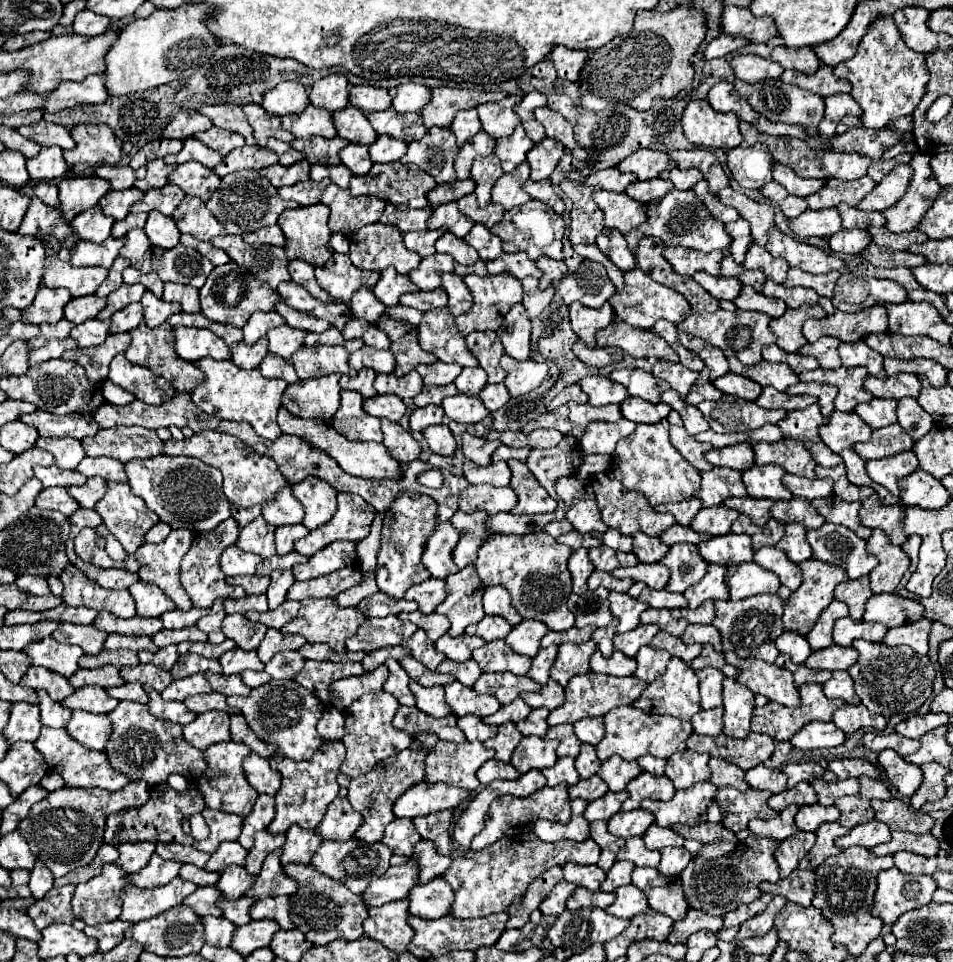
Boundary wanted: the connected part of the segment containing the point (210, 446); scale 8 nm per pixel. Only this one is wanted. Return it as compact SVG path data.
M207 430L203 434L195 434L191 438L185 440L167 440L163 444L163 454L167 456L195 456L201 462L205 462L207 466L217 468L223 474L223 492L229 498L229 502L237 504L237 506L255 506L255 504L263 504L267 500L271 500L283 486L287 486L287 482L283 482L283 474L279 474L279 468L275 466L275 462L271 462L271 458L255 454L245 442L241 442L235 436L229 434L219 434L213 430Z

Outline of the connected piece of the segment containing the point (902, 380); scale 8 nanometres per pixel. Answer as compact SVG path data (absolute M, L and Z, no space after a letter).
M897 374L897 376L889 376L885 380L877 380L877 378L867 376L863 382L863 388L869 390L875 398L901 400L905 396L917 398L921 384L915 374Z

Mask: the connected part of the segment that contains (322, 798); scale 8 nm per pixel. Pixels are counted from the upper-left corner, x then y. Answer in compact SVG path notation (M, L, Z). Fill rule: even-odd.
M323 742L323 746L315 752L315 758L307 762L295 762L283 756L269 758L271 768L279 770L283 776L281 788L275 794L277 812L273 822L269 824L269 830L273 834L285 834L291 824L299 824L307 830L317 828L317 824L323 820L327 812L327 806L337 798L339 784L335 778L339 774L339 766L343 764L343 760L345 760L345 746L341 742Z

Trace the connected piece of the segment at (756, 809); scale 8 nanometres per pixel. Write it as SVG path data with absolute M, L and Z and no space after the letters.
M719 788L715 802L725 816L723 826L737 834L739 830L747 828L747 822L753 818L775 818L775 810L767 806L769 796L769 792L755 788L749 788L745 792L737 788Z

